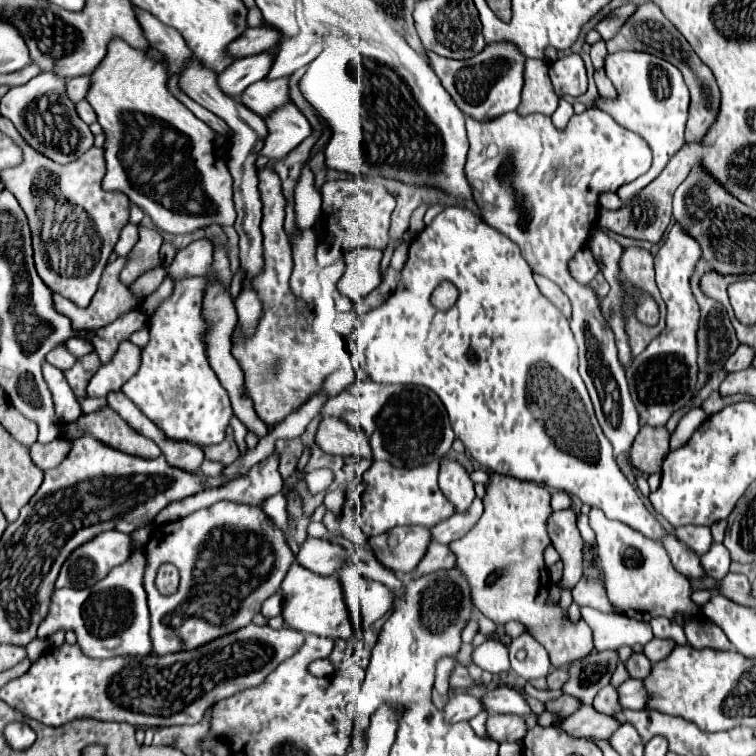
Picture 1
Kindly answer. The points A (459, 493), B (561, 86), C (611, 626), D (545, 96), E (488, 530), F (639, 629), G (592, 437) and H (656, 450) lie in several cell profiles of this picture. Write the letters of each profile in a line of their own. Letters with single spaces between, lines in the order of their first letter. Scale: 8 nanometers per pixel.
A
B
C F
D
E
G
H

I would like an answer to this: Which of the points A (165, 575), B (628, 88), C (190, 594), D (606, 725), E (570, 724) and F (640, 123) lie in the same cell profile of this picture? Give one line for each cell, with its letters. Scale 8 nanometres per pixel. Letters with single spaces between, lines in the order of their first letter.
A
B F
C
D E

